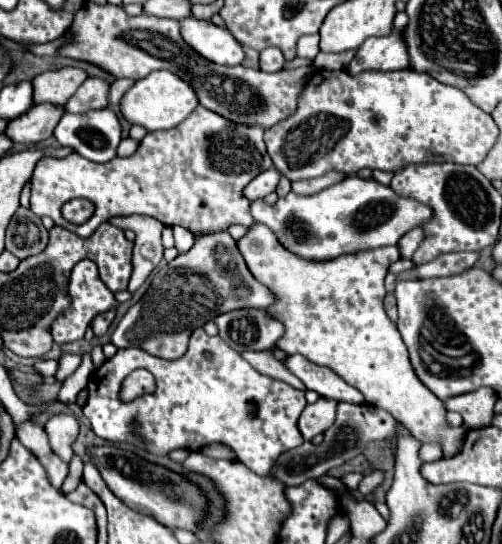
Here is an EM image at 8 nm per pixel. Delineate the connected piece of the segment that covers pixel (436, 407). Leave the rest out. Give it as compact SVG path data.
M254 224L250 232L238 240L238 248L246 260L248 270L252 276L268 286L276 294L276 304L268 308L270 314L280 318L286 326L284 336L276 342L280 350L286 354L302 354L314 364L332 368L338 376L342 376L350 386L358 388L368 404L388 410L410 434L414 434L420 442L440 442L446 456L454 456L460 452L466 432L458 428L450 428L446 424L446 410L442 400L438 400L414 374L408 350L400 338L398 328L392 320L384 314L382 300L384 300L384 276L392 262L400 260L398 246L384 246L380 250L362 250L360 254L348 254L340 258L332 258L328 262L308 262L306 258L294 256L276 242L272 230L264 224Z

